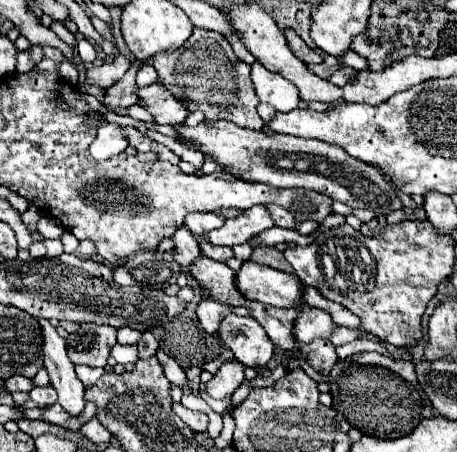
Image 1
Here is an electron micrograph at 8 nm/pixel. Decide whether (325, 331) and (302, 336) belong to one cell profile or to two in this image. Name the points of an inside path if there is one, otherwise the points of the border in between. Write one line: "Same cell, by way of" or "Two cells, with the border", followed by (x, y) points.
Same cell, by way of (314, 329)

